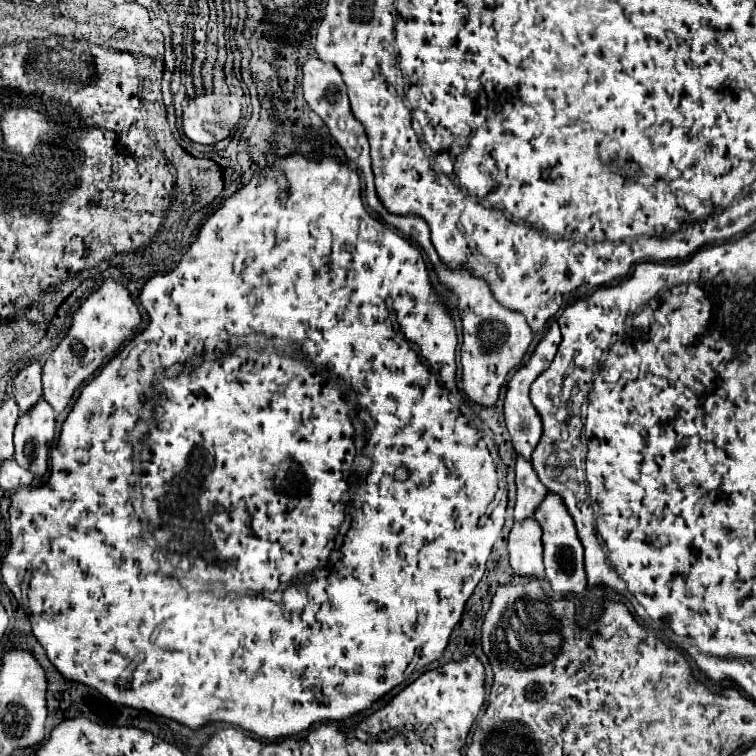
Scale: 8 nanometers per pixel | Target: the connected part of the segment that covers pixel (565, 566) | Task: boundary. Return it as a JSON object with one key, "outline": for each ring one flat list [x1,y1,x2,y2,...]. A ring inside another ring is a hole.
{"outline":[[548,491,548,495,544,497,544,501,536,507,534,519,540,523,544,535,542,535,542,543,544,543,544,567,546,567,546,579,552,585,552,591,556,597,574,593,580,595,586,591,588,583,586,583,586,573,584,573,584,549,580,545,580,539,576,535,576,527,574,527,574,519,570,517,564,501,560,495]]}

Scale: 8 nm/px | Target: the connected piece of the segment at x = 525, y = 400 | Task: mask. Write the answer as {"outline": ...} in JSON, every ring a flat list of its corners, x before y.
{"outline":[[550,323,548,331,544,333,542,341,536,345,534,353,530,355,530,359,512,375,512,379,508,381,508,387,506,387,506,397,504,397,504,421,506,421,506,429,512,437,512,443,514,443,514,449,524,455,524,459,530,459,532,455,532,449,538,445,540,441,540,433,542,433,542,421,540,421,540,415,536,413,530,397,528,397,528,391,530,391,530,385,532,381,552,363,554,355,556,355,556,349,560,345,560,329,558,329,558,323]]}

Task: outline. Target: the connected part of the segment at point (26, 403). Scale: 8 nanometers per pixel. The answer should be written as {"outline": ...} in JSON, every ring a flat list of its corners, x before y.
{"outline":[[36,361,24,367,16,379,12,381,12,395,20,407,20,411,28,411,36,401,42,399,42,381,40,381,42,365]]}

